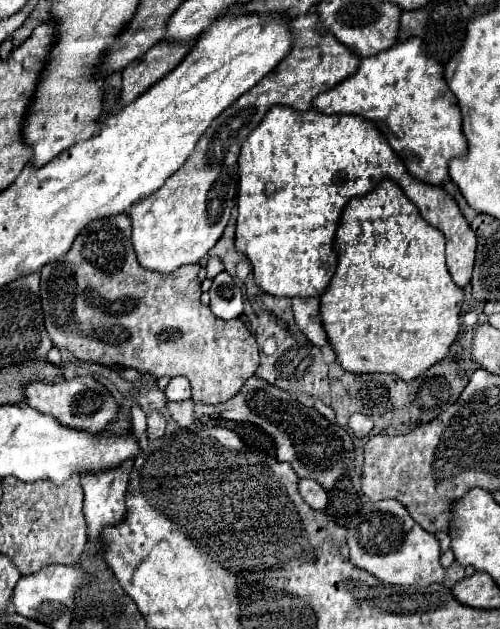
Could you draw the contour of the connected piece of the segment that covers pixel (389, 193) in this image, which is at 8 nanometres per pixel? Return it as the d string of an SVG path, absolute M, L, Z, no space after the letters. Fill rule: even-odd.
M390 179L380 181L374 191L346 205L336 231L338 267L326 293L320 297L322 321L330 345L346 371L392 373L404 381L412 381L448 355L460 331L464 289L456 287L448 273L444 245L444 233L426 223L418 207Z

